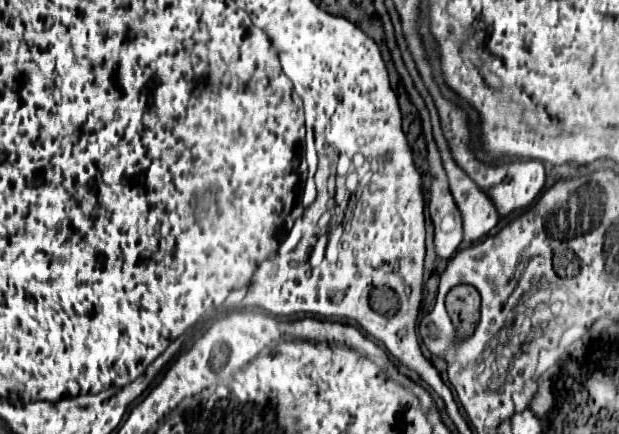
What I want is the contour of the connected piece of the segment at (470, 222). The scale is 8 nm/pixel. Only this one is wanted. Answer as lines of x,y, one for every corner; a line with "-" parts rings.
450,148
448,154
442,154
442,162
448,172
452,196
464,218
464,240
474,242
498,224
500,214
496,212
492,200
488,200
488,194
480,192
480,188
472,184
472,178
466,176
466,172
454,162

